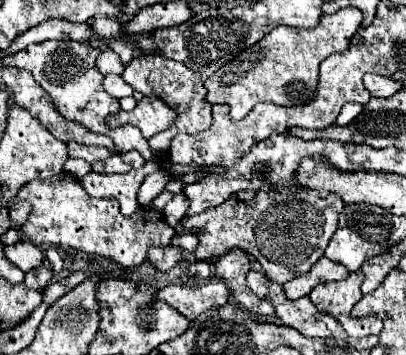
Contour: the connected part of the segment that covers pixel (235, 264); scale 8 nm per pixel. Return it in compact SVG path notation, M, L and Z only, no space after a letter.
M232 249L216 261L216 277L224 279L226 287L232 291L234 301L238 301L250 313L274 317L274 305L256 297L250 287L246 287L246 271L250 271L250 261L242 249Z

